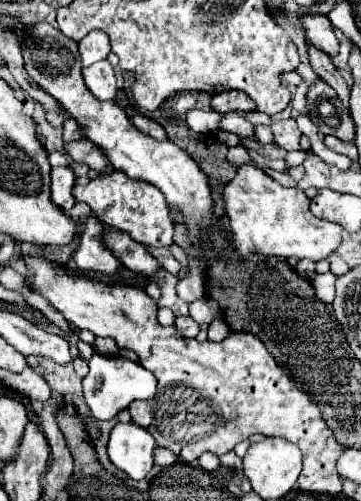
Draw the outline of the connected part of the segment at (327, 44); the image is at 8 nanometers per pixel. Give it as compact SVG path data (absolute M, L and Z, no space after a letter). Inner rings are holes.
M304 16L296 24L302 24L308 42L312 42L320 50L324 50L328 56L338 54L338 40L336 40L336 34L334 34L328 18L324 18L324 16Z

